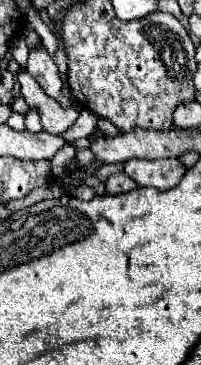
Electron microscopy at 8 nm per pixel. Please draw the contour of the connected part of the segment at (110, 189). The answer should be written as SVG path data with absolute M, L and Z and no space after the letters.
M117 172L117 174L111 174L107 180L105 180L105 190L107 194L121 194L121 192L129 192L137 188L137 184L125 174L125 172Z

